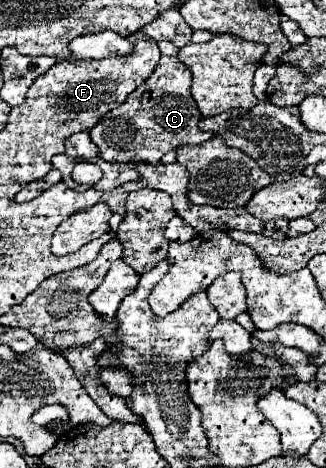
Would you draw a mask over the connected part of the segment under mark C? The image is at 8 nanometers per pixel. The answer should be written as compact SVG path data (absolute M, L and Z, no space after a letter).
M161 41L159 49L161 61L155 67L153 75L145 83L141 83L125 103L103 115L99 123L89 131L91 141L95 141L95 145L99 147L99 155L105 161L159 163L167 151L177 149L179 145L201 145L207 139L215 137L215 133L199 131L197 127L197 123L201 121L201 113L189 93L191 71L179 61L179 49L171 41Z

